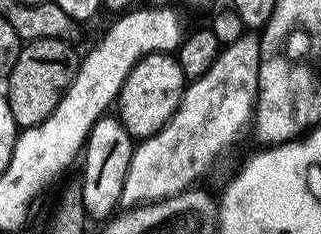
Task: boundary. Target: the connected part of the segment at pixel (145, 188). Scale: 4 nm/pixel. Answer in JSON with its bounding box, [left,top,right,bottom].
[121,34,264,206]

